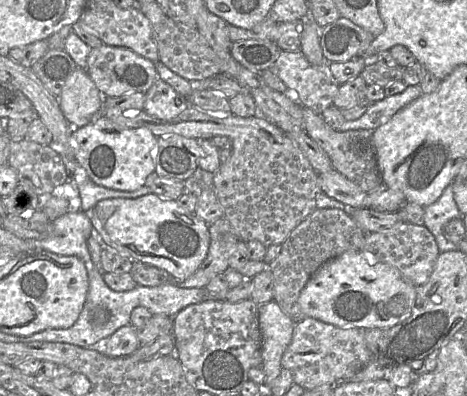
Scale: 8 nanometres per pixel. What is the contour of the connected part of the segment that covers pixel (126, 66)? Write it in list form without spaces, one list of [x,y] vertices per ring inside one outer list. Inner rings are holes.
[[[103,44],[91,50],[86,72],[97,88],[108,97],[128,93],[146,93],[158,79],[155,63],[130,49]]]

